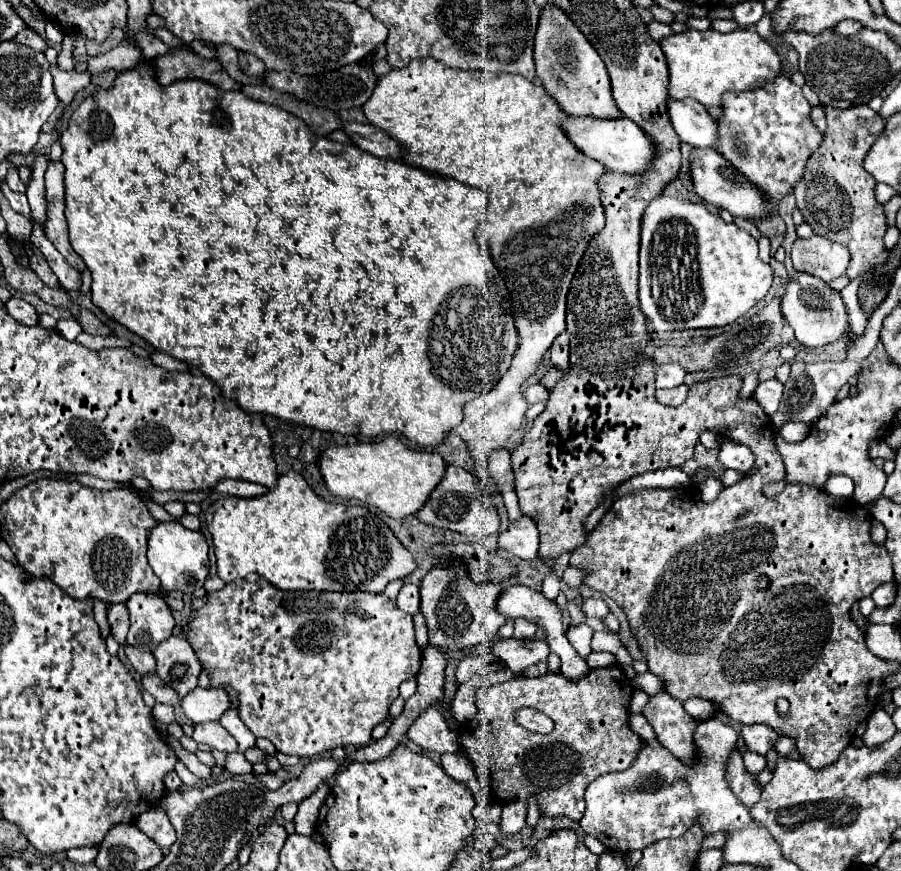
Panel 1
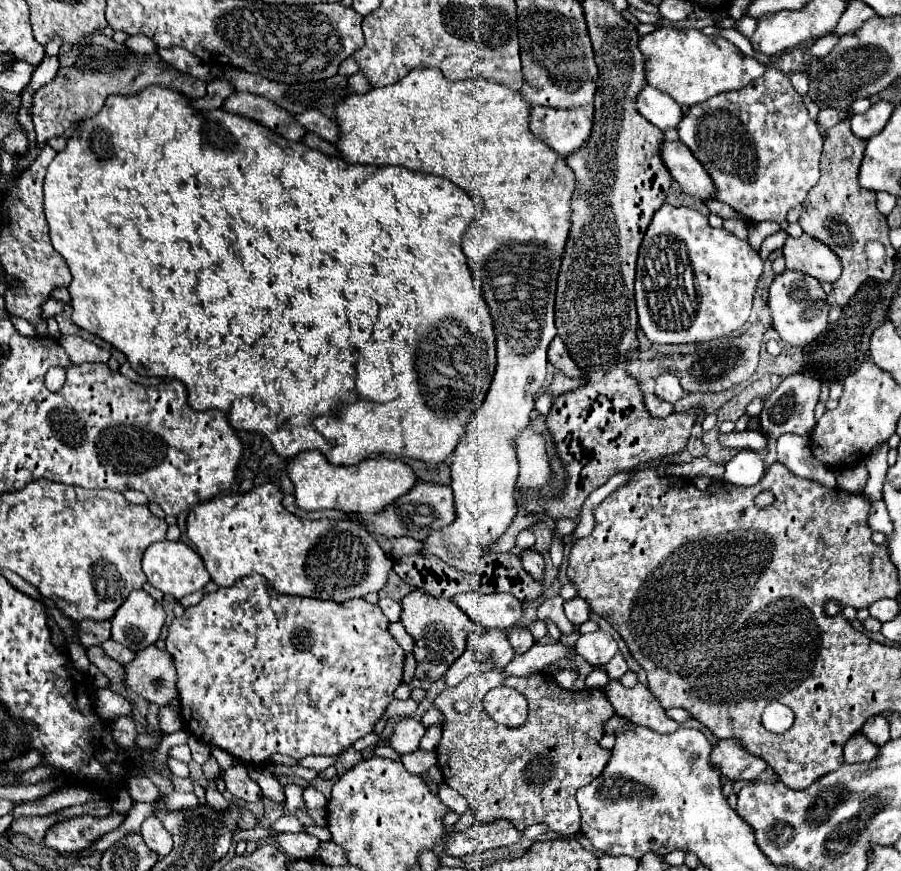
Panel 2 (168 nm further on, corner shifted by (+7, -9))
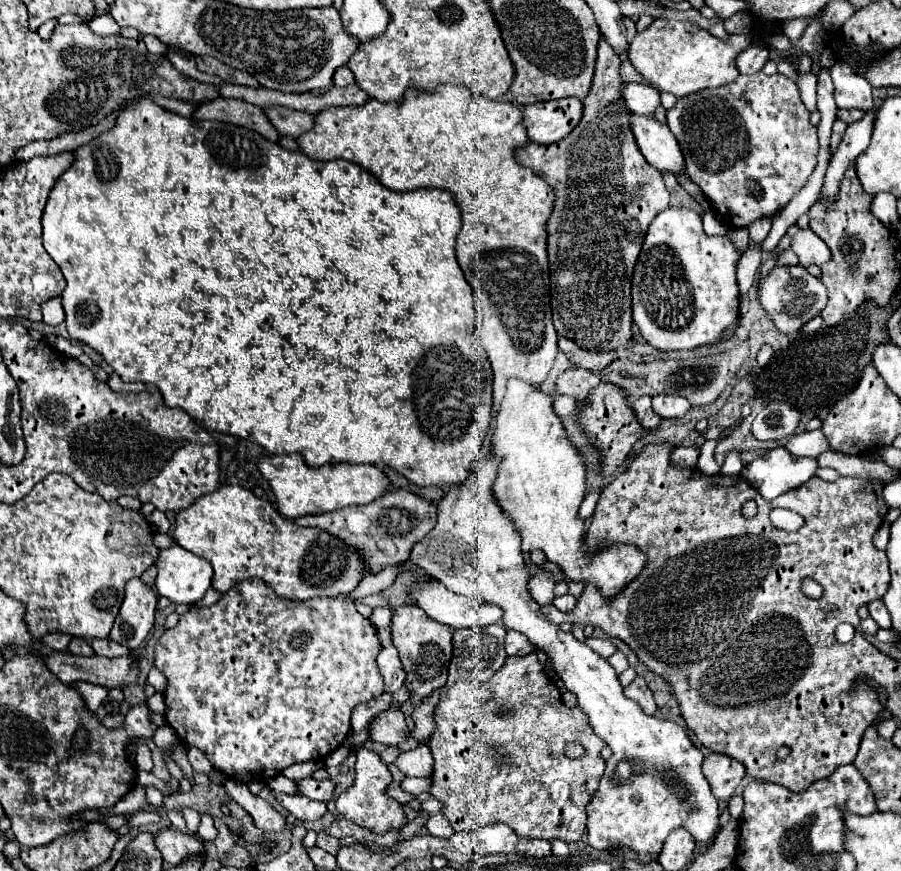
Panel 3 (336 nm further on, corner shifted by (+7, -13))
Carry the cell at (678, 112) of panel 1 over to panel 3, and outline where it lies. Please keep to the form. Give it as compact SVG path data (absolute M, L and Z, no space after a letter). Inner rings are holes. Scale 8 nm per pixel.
M629 82L623 86L621 96L625 98L629 110L639 116L653 116L661 106L661 92L643 82Z

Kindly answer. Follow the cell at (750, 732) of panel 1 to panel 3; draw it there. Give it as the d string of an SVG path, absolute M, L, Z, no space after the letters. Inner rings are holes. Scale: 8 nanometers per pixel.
M711 752L703 760L703 774L711 782L715 798L729 800L745 776L745 766L739 760L733 760L725 754Z

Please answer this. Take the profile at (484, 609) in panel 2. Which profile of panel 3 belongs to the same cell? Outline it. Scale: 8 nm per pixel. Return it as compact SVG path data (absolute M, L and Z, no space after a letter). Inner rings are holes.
M435 580L417 582L411 588L411 596L415 598L415 604L421 606L433 620L453 628L483 628L501 622L503 616L499 606L455 594Z

